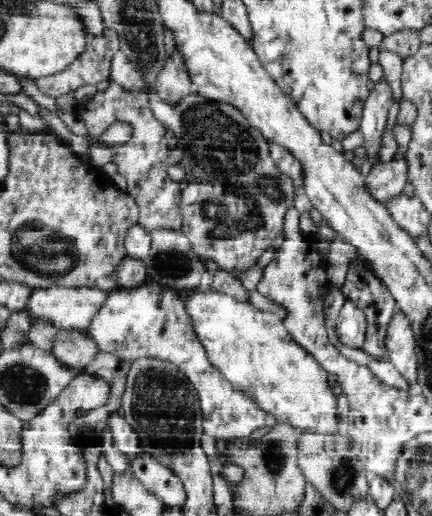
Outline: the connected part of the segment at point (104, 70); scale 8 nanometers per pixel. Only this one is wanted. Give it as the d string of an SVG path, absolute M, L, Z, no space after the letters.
M104 26L99 35L90 35L86 52L73 65L57 75L36 80L37 87L53 98L60 98L85 84L97 85L109 79L111 57L119 49L117 30Z

